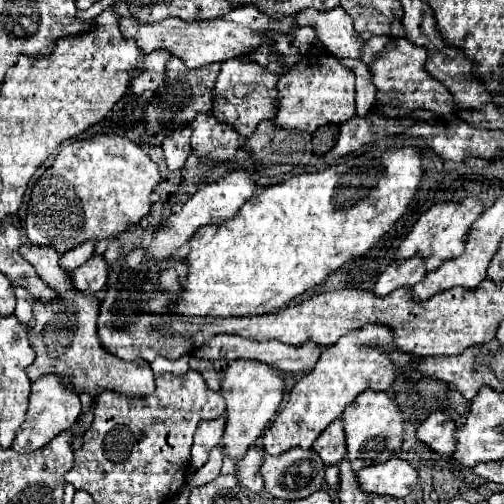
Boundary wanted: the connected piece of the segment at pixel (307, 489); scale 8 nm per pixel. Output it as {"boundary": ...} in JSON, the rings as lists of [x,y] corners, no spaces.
{"boundary":[[[293,448],[281,456],[265,454],[263,464],[259,466],[259,474],[263,476],[265,490],[269,492],[269,496],[285,500],[285,502],[299,500],[299,498],[305,498],[305,496],[321,490],[323,480],[325,480],[325,468],[323,468],[321,458],[317,458],[315,452],[301,450],[301,448]]]}

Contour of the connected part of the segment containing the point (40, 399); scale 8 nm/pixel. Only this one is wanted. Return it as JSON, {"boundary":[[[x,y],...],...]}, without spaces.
{"boundary":[[[57,376],[39,378],[31,386],[29,408],[27,408],[27,414],[25,414],[25,422],[17,428],[17,434],[15,434],[15,440],[13,440],[13,450],[23,454],[23,452],[39,450],[41,446],[47,446],[57,434],[69,430],[69,426],[73,426],[77,422],[79,414],[81,414],[81,402],[79,402],[79,396],[73,392],[73,388],[69,384],[65,384]]]}

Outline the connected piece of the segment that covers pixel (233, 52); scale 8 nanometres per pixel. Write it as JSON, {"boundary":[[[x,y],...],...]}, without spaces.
{"boundary":[[[239,6],[221,18],[193,20],[193,22],[167,18],[157,24],[143,24],[133,18],[121,18],[123,38],[135,38],[143,54],[149,54],[153,50],[167,50],[169,54],[179,56],[187,64],[187,68],[201,68],[211,62],[225,62],[229,58],[237,58],[239,54],[247,54],[249,50],[255,50],[263,42],[273,42],[267,36],[263,36],[265,30],[279,30],[283,34],[291,34],[295,38],[293,46],[297,46],[303,56],[317,56],[325,52],[325,46],[319,42],[313,28],[309,26],[297,28],[295,16],[285,16],[283,20],[271,20],[269,16],[259,12],[257,6]]]}

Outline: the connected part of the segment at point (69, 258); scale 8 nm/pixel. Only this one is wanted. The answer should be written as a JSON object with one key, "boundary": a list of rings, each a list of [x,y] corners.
{"boundary":[[[85,242],[85,244],[81,244],[81,246],[77,246],[77,248],[69,250],[69,252],[65,252],[61,256],[61,268],[65,268],[65,270],[71,272],[71,270],[79,268],[81,264],[85,264],[91,258],[91,254],[93,254],[93,244],[95,242]]]}

